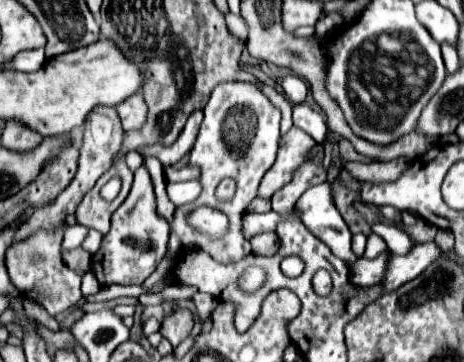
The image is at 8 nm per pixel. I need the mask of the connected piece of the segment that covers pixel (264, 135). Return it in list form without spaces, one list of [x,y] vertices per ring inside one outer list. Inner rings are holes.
[[[225,82],[225,84],[215,86],[203,112],[205,112],[205,118],[201,122],[197,140],[191,148],[191,158],[189,158],[191,166],[201,168],[203,192],[195,202],[179,206],[175,210],[175,222],[171,224],[173,236],[169,242],[169,250],[173,252],[173,250],[183,250],[187,246],[199,246],[205,252],[209,252],[213,258],[219,258],[219,262],[237,262],[251,252],[249,240],[245,240],[241,234],[241,218],[243,218],[243,210],[247,208],[247,204],[257,196],[261,178],[275,162],[277,146],[279,146],[281,112],[277,106],[271,104],[271,100],[255,84],[247,84],[247,82],[231,82],[231,84]],[[223,178],[237,180],[237,194],[227,204],[215,198],[215,188]],[[199,206],[217,208],[229,218],[229,230],[225,232],[223,238],[219,240],[207,238],[203,232],[189,226],[187,216]]]

